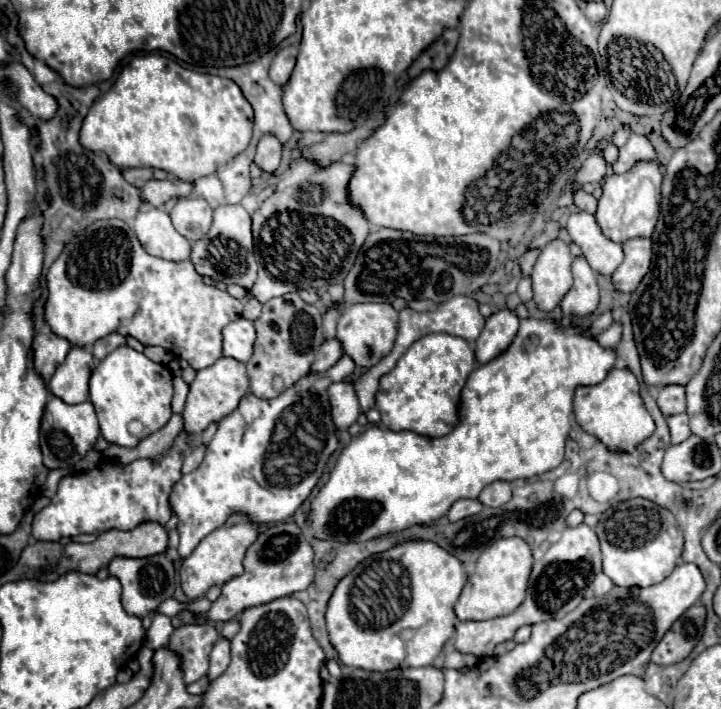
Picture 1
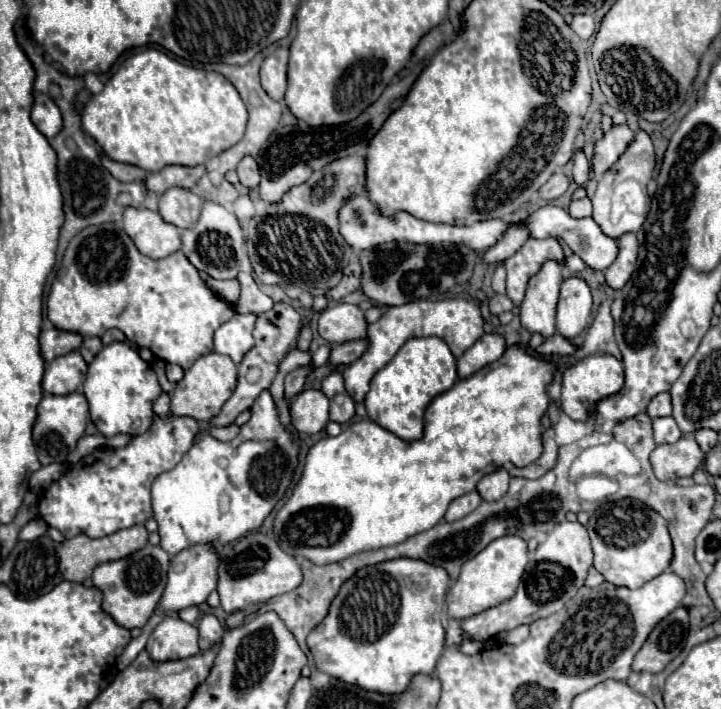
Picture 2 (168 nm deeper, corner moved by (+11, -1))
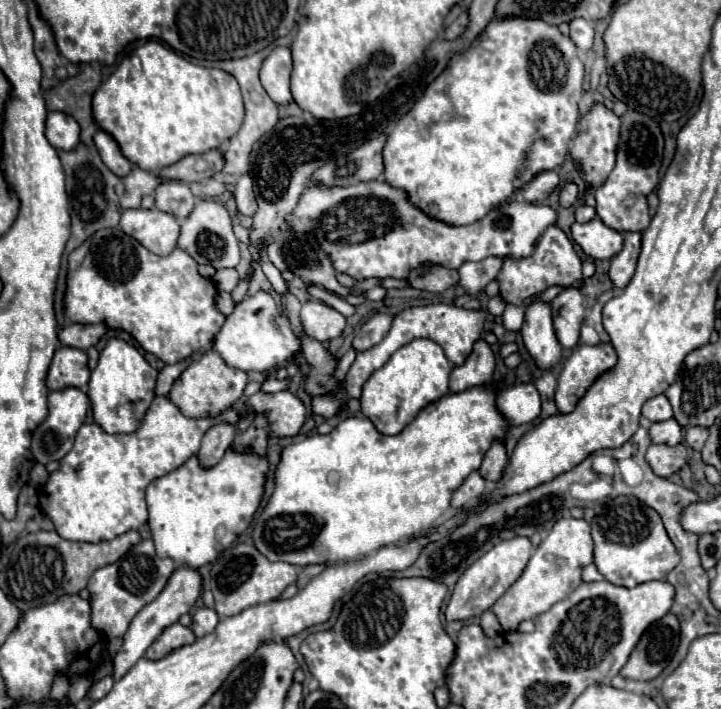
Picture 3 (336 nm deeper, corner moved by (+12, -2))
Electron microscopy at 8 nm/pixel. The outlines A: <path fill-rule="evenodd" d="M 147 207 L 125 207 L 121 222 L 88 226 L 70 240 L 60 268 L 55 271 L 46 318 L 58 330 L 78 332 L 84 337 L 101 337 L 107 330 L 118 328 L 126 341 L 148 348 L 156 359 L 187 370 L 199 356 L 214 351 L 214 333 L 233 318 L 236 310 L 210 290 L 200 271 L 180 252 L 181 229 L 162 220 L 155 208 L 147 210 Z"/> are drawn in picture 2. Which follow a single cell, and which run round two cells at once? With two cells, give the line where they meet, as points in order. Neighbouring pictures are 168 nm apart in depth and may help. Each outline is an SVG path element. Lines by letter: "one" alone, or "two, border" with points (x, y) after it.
A: two, border (121, 222), (124, 232), (144, 255), (159, 258), (173, 251), (179, 251)

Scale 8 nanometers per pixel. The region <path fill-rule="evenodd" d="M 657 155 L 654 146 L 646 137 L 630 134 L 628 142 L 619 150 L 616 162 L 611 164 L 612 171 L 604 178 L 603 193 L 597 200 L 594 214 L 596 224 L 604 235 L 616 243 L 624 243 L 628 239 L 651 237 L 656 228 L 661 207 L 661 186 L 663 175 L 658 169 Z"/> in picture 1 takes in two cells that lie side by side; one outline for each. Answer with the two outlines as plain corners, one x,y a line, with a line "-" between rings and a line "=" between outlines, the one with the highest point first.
630,134
628,142
619,150
616,162
611,164
615,174
623,174
633,169
640,162
651,162
657,158
654,146
646,137
=
657,160
640,162
630,171
623,174
610,174
604,178
603,193
597,200
594,214
596,224
604,235
616,243
624,243
628,239
651,237
656,228
661,207
661,186
663,175
658,169

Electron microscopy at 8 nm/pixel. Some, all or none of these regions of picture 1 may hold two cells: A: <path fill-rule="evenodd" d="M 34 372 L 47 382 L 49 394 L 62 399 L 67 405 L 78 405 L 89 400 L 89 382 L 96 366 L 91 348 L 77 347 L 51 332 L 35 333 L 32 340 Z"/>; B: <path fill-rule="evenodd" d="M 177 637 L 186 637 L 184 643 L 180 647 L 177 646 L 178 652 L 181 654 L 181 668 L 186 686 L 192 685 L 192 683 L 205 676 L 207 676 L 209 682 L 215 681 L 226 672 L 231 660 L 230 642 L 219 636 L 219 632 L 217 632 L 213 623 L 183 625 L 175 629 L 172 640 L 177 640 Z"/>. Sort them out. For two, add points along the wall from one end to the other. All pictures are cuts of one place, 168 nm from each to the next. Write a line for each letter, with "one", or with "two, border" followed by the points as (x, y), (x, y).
A: two, border (73, 346), (65, 354), (63, 361), (55, 367), (47, 382)
B: two, border (219, 636), (209, 652), (207, 675)

